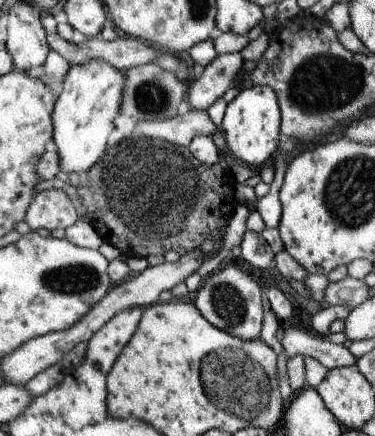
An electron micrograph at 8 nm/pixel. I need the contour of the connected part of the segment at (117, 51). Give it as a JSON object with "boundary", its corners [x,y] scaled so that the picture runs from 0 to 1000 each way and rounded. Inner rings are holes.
{"boundary":[[[152,76],[120,80],[131,117],[155,122],[187,151],[219,149],[235,140],[277,140],[299,158],[331,163],[347,154],[387,149],[411,142],[427,119],[405,108],[373,99],[368,89],[320,85],[312,92],[283,96],[269,85],[232,89],[219,106],[195,106],[165,92]]]}

